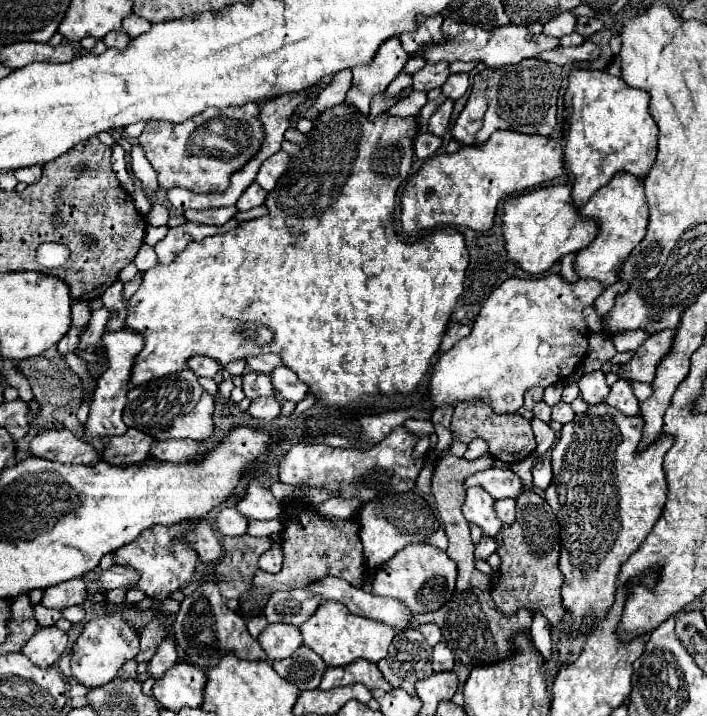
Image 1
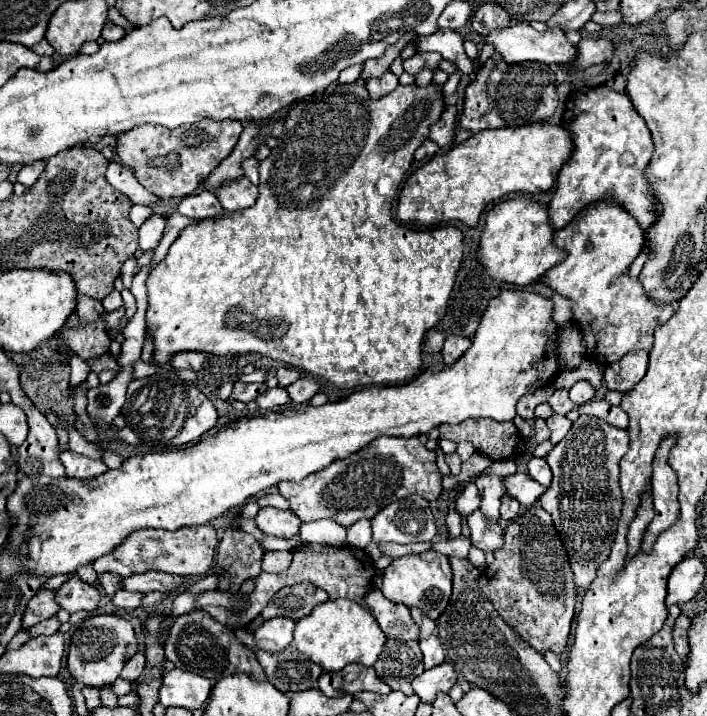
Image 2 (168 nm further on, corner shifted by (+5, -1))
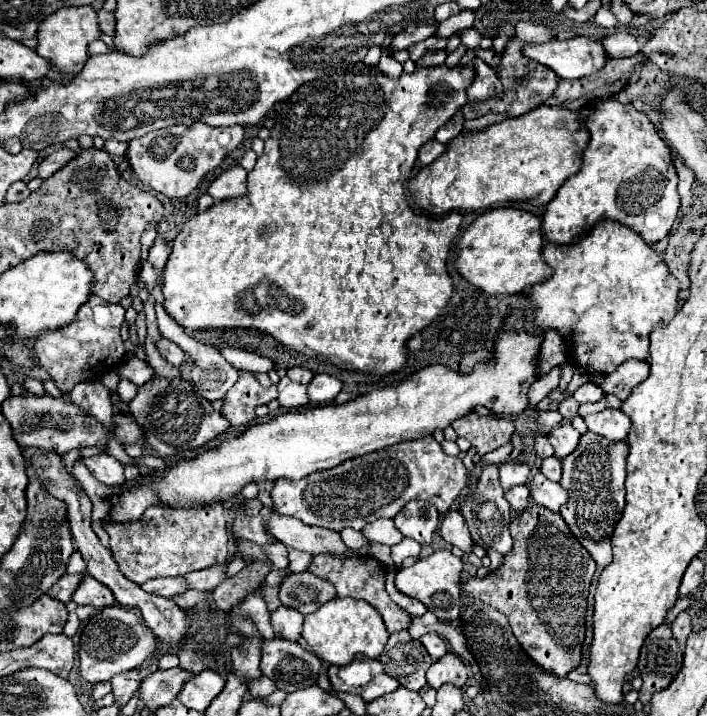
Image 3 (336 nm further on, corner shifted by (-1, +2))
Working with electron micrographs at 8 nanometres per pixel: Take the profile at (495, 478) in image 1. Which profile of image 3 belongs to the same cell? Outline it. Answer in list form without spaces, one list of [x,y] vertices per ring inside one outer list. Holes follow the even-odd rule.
[[[536,473],[530,481],[530,497],[534,503],[548,507],[550,511],[560,511],[560,507],[568,501],[568,493],[560,487],[560,483],[546,479],[542,473]]]

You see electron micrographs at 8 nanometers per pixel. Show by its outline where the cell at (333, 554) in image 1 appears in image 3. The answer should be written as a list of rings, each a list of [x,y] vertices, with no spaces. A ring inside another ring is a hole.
[[[314,555],[312,563],[308,569],[314,569],[312,573],[330,581],[336,587],[336,595],[338,597],[356,597],[356,599],[364,599],[368,601],[384,619],[386,629],[391,635],[394,631],[406,629],[410,623],[410,615],[406,611],[402,611],[398,605],[394,605],[394,601],[388,597],[386,589],[384,589],[384,579],[386,579],[386,569],[380,561],[370,559],[370,557],[352,557],[352,559],[334,559],[330,555]]]

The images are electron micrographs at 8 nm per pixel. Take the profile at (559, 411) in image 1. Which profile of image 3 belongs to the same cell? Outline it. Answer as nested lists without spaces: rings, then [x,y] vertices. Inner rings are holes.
[[[562,421],[560,425],[556,425],[550,433],[548,433],[548,439],[554,447],[554,455],[558,459],[570,455],[570,451],[574,451],[574,447],[578,445],[578,439],[580,439],[580,433],[572,427],[570,421]]]

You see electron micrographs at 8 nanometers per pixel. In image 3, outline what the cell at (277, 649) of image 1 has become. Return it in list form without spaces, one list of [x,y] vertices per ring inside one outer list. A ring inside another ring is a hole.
[[[278,607],[278,609],[270,615],[270,621],[272,621],[274,631],[276,631],[282,639],[288,639],[288,641],[298,641],[298,639],[300,639],[304,615],[298,613],[296,609]]]

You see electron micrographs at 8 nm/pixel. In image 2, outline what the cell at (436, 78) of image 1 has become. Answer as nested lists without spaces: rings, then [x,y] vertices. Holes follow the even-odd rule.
[[[416,52],[412,58],[404,60],[404,70],[416,76],[422,68],[436,70],[440,60],[442,60],[442,56],[440,56],[440,54],[436,54],[436,52]]]

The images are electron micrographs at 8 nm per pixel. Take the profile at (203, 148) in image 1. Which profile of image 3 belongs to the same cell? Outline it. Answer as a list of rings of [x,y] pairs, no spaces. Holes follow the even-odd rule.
[[[194,123],[194,125],[172,125],[166,129],[150,131],[148,135],[142,135],[138,139],[132,139],[126,149],[128,163],[136,177],[150,187],[156,193],[162,193],[166,197],[186,197],[190,195],[206,173],[214,171],[222,159],[234,151],[244,137],[244,127],[210,127],[206,123]],[[168,147],[174,147],[168,155]]]

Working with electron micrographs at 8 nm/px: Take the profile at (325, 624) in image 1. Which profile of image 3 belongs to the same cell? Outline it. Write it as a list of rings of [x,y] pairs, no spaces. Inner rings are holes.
[[[336,597],[328,603],[324,603],[318,611],[310,613],[304,619],[302,637],[312,647],[314,655],[318,659],[322,659],[324,663],[346,665],[346,663],[352,661],[352,657],[356,653],[362,653],[370,659],[378,659],[380,653],[384,651],[384,645],[386,645],[390,635],[384,627],[382,617],[378,615],[378,611],[370,603],[358,601],[358,599],[352,599],[352,597],[346,597],[346,599]]]

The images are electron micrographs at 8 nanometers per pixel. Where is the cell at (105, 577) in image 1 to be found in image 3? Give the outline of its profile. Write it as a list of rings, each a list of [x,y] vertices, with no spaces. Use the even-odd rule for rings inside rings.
[[[216,565],[216,567],[208,567],[202,571],[194,571],[190,575],[184,575],[184,579],[190,589],[212,591],[214,587],[218,587],[226,579],[224,571],[226,571],[226,565]]]

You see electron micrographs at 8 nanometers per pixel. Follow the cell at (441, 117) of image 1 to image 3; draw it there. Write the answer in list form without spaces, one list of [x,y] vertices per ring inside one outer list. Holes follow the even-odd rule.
[[[458,111],[458,113],[456,113],[444,127],[438,129],[436,139],[438,139],[440,143],[448,145],[454,137],[458,137],[458,133],[462,133],[462,125],[464,125],[464,117],[462,117],[462,113]]]

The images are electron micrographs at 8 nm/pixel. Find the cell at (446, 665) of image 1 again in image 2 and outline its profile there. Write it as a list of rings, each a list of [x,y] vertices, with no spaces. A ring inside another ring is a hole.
[[[428,636],[428,638],[420,640],[420,650],[422,650],[422,656],[424,656],[426,668],[434,668],[436,664],[444,662],[444,650],[442,650],[438,636]]]

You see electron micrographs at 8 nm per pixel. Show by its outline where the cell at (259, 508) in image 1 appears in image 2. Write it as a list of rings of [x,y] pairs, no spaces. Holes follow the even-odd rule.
[[[260,508],[256,516],[258,528],[274,538],[292,538],[300,530],[300,518],[292,514],[290,510],[276,510],[276,508]]]

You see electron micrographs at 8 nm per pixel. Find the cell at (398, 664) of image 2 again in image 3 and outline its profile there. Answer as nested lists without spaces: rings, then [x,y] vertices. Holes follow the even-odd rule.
[[[398,631],[390,635],[380,663],[386,675],[394,677],[402,687],[418,691],[426,685],[424,673],[432,665],[432,659],[420,641],[412,639],[406,631]]]

